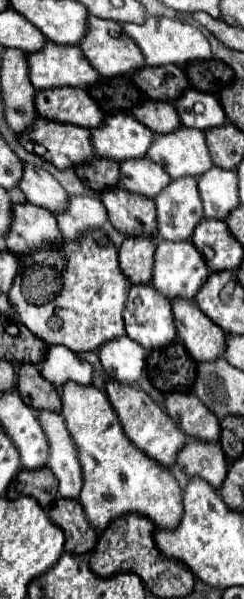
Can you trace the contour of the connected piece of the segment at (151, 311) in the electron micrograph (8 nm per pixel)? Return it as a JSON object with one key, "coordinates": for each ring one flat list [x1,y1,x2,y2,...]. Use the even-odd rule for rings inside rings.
{"coordinates":[[130,283,126,309,124,309,124,323,126,323,126,335,134,341,138,341,146,349,154,347,166,347,176,337,176,327,172,319,170,299,154,289,152,283]]}

